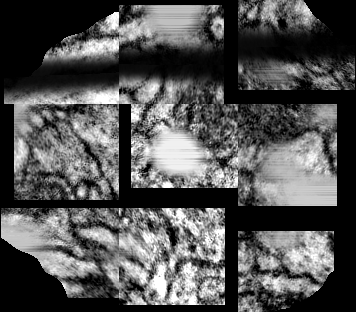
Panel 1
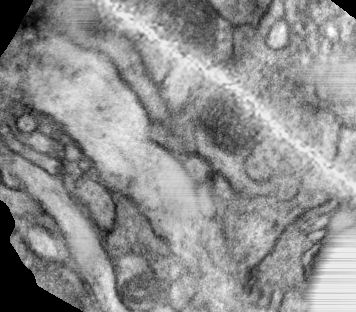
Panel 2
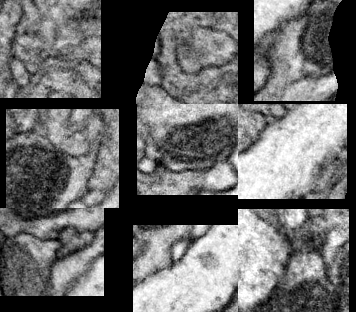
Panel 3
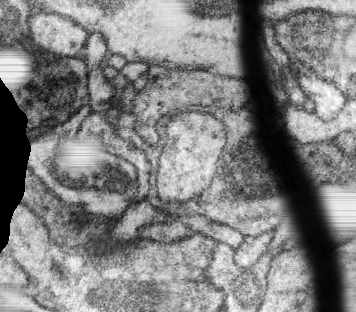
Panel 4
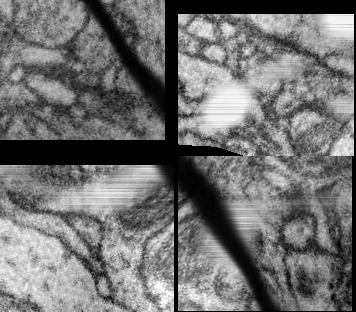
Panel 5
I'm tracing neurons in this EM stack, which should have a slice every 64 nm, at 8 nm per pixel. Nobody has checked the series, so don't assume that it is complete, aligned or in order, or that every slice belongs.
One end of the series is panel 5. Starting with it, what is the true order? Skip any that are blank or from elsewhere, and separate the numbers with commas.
5, 2, 1, 3, 4

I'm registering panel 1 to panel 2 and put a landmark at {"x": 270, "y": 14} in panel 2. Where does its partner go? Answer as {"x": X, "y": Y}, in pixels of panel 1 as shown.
{"x": 259, "y": 253}

